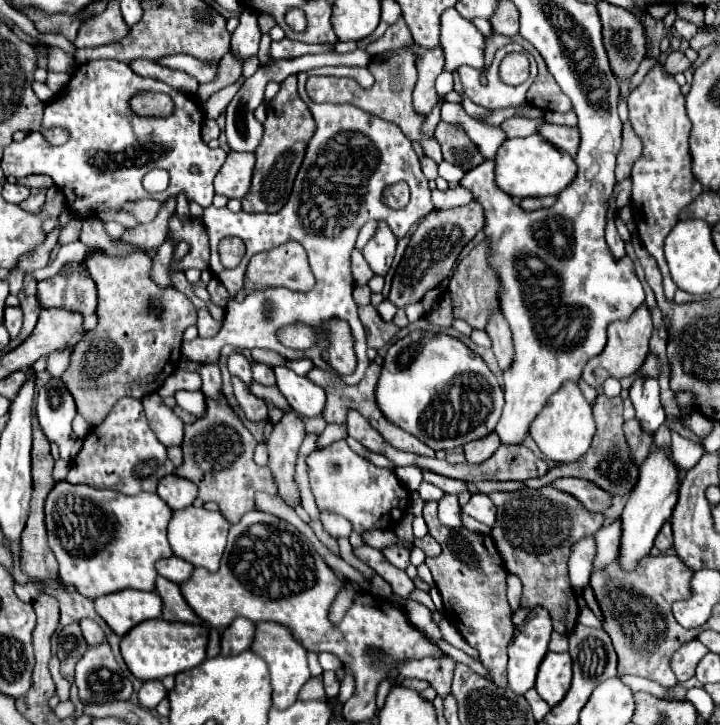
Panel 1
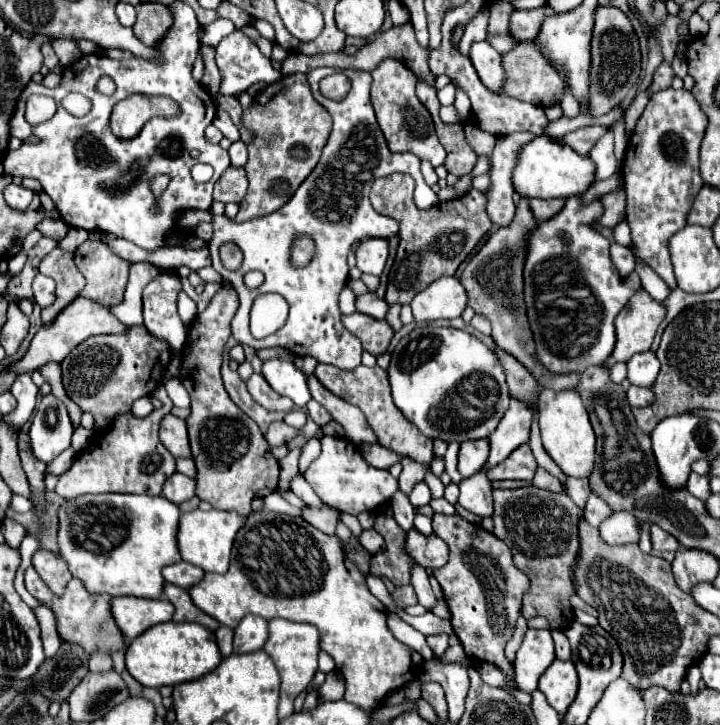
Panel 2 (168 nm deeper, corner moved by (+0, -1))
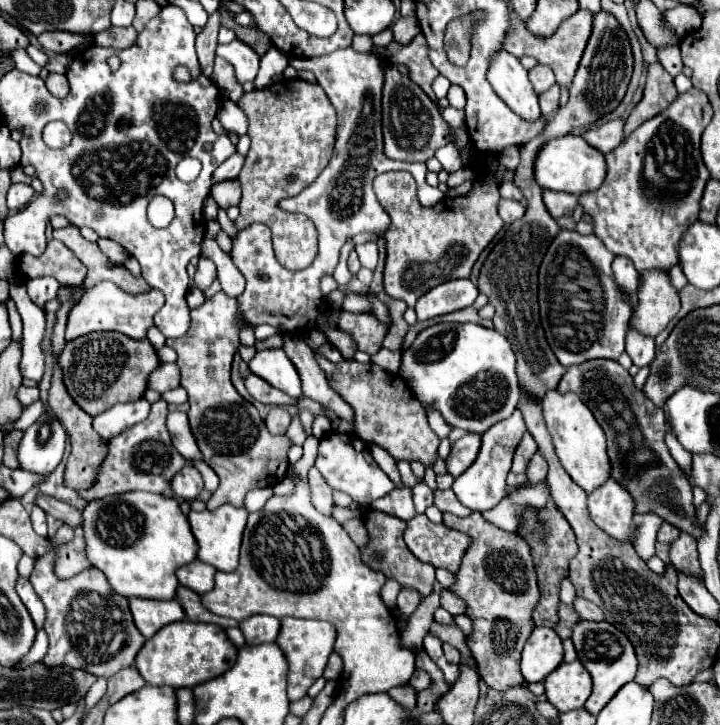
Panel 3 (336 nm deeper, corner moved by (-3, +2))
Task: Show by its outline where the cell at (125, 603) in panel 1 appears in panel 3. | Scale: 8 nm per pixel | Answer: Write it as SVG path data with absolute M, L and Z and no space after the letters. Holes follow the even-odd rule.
M130 597L130 611L138 631L146 639L150 639L164 625L184 619L184 609L180 607L180 603L176 603L176 599L156 601L156 599Z

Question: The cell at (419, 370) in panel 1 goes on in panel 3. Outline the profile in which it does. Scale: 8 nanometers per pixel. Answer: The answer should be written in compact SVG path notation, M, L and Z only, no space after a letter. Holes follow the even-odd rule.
M438 323L424 329L416 337L416 341L404 351L400 377L408 383L414 397L422 405L436 407L444 415L448 425L472 433L484 433L494 423L512 415L520 399L520 387L516 377L516 355L508 339L496 329L488 329L476 323Z

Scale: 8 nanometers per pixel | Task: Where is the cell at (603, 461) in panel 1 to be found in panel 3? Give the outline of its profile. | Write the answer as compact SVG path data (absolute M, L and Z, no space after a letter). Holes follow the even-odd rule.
M592 359L568 367L558 391L576 393L602 425L612 461L610 477L632 493L636 501L636 513L656 513L680 531L688 531L698 539L702 527L694 517L692 485L664 443L666 415L644 395L642 389L634 387L630 373L618 361Z

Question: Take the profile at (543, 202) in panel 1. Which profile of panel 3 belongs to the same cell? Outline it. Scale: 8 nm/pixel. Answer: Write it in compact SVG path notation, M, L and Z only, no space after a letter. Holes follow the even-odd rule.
M544 191L544 203L546 203L546 209L548 213L558 219L558 217L564 217L564 215L572 215L572 211L576 209L578 205L578 195L572 195L572 193L558 193L558 191Z

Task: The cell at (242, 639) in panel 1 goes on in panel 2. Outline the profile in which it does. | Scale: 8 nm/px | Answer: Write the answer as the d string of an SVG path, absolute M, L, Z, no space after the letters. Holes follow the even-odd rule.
M245 616L239 626L235 628L235 638L233 638L233 652L235 654L245 654L245 652L257 652L263 648L267 640L267 620L259 616Z

